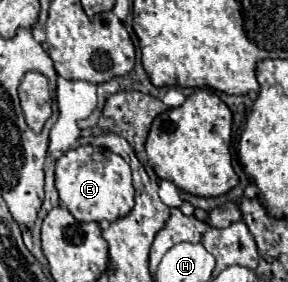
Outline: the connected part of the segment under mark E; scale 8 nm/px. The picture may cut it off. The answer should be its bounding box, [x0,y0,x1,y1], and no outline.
[55,146,135,222]

